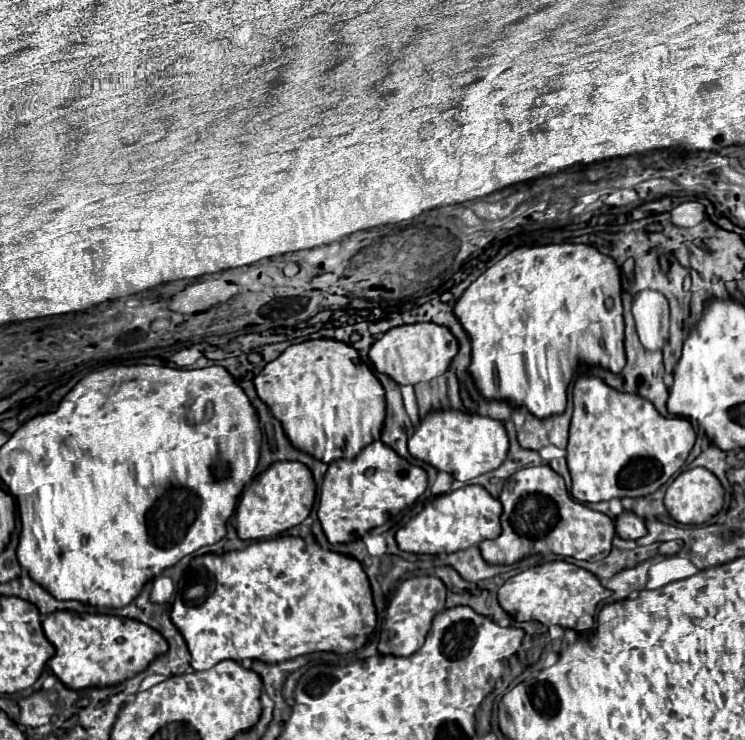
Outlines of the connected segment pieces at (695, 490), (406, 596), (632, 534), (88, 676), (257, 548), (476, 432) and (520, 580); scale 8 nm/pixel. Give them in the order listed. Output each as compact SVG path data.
M703 467L683 471L667 487L665 507L681 525L703 525L721 511L723 487L719 479Z
M411 577L403 581L387 607L385 623L381 627L379 653L395 655L395 657L409 657L415 651L419 651L431 627L433 617L445 609L445 593L447 593L445 585L437 577Z
M623 511L619 517L615 517L615 531L621 539L639 539L647 533L643 519L631 511Z
M55 611L43 619L43 631L55 647L55 655L49 659L49 669L65 687L73 691L119 685L145 671L155 657L169 651L161 633L141 621L117 615L81 617L73 611Z
M277 537L257 541L243 551L195 557L179 581L171 621L189 645L191 667L205 671L227 659L237 663L243 659L281 663L315 651L351 653L365 645L375 629L377 615L361 563L353 557L325 551L317 543L307 545L301 537Z
M453 409L427 413L409 439L409 453L415 459L433 465L437 471L449 473L457 481L471 481L473 477L497 469L505 461L507 449L509 439L501 421Z
M551 561L507 579L499 589L499 605L515 621L539 621L545 627L561 625L563 629L587 631L595 625L597 605L609 595L611 591L593 573L567 561Z

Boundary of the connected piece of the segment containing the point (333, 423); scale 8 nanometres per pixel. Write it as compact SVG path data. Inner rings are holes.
M333 339L291 345L275 361L267 363L253 383L259 399L269 407L271 415L281 421L291 445L323 463L331 463L341 457L353 459L363 447L381 439L381 427L385 419L385 391L351 345Z

